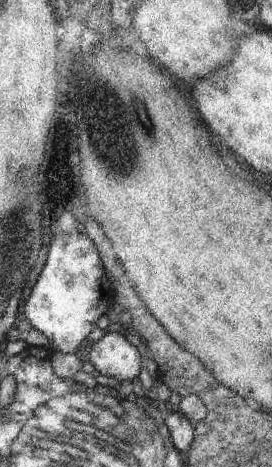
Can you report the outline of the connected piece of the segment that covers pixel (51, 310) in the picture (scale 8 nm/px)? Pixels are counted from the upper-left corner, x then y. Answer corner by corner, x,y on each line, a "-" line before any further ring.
55,228
54,231
46,263
25,302
24,314
32,328
47,338
50,347
73,354
96,328
97,320
116,308
115,296
93,241
77,230
64,233

